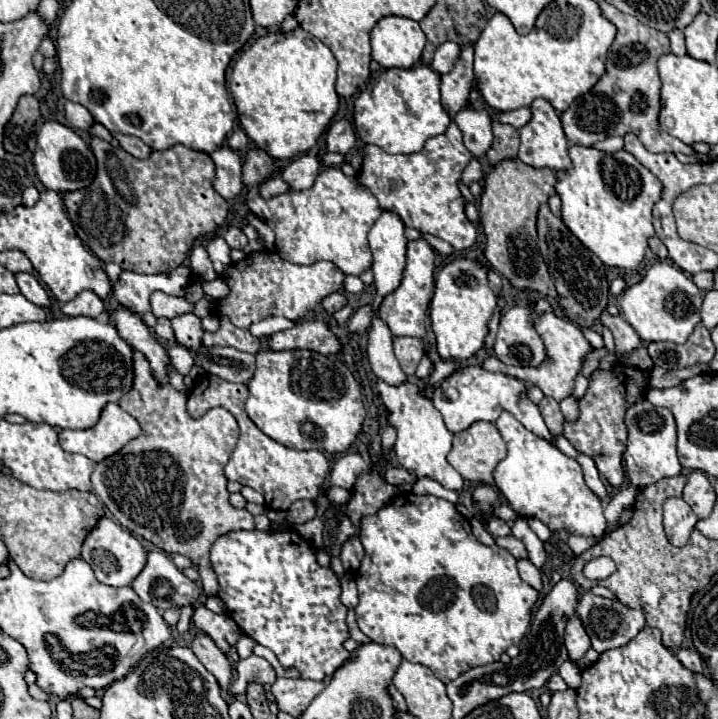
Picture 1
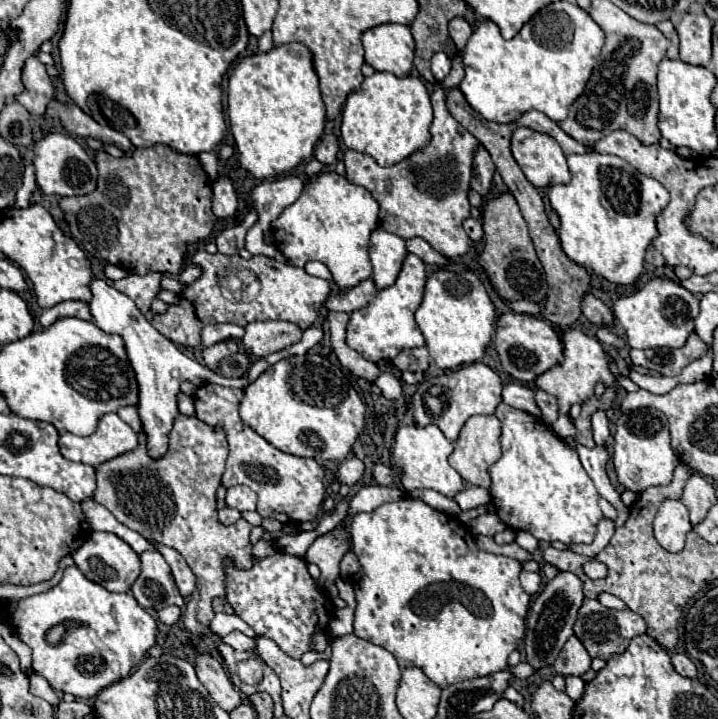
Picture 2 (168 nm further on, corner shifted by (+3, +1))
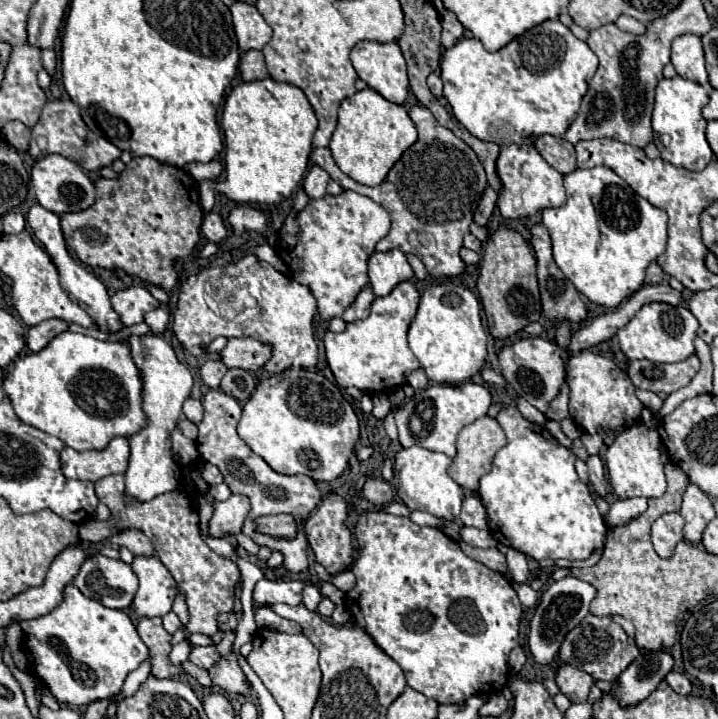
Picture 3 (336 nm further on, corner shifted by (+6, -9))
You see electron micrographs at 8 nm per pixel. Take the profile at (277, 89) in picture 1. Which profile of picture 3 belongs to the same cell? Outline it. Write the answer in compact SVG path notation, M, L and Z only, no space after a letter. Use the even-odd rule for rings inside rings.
M271 77L267 79L259 79L259 81L253 81L253 83L241 83L237 85L227 101L225 101L225 107L223 107L223 117L221 117L221 129L223 129L223 135L225 135L225 181L221 183L221 193L227 195L227 199L235 201L235 203L241 203L241 205L279 205L283 199L289 199L291 193L299 187L307 167L309 167L309 153L311 153L311 139L313 139L313 133L317 131L317 117L305 97L305 93L299 89L299 87L293 87L289 83L279 83L279 81L273 81Z

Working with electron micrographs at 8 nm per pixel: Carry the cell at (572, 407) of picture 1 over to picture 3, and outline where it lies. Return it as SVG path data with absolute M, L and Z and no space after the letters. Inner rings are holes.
M631 497L631 499L619 499L617 503L611 505L609 509L609 527L625 525L637 515L641 515L647 509L647 499L645 497Z

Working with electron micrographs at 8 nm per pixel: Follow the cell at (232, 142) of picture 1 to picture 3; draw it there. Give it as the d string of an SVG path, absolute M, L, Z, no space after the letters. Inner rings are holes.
M209 161L209 163L187 163L183 167L197 183L199 181L215 181L221 175L221 163L219 161Z

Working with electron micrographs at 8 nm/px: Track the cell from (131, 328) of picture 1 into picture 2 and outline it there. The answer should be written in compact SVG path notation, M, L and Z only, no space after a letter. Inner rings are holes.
M94 279L92 285L92 301L90 301L90 311L94 317L94 323L104 331L104 333L114 333L120 335L124 339L124 347L128 353L128 359L134 367L136 379L138 379L138 389L140 389L140 401L138 401L138 413L144 425L144 433L148 435L148 453L152 457L162 457L166 453L166 445L168 445L168 431L172 429L174 417L178 415L178 407L176 407L176 393L180 391L180 381L188 379L194 385L206 385L206 383L218 383L218 385L226 385L226 387L246 387L250 381L254 381L266 367L274 365L280 357L286 355L302 355L306 353L310 347L314 347L318 341L322 341L324 331L316 325L312 325L310 329L304 331L304 337L300 343L280 351L280 353L272 353L268 359L260 359L254 361L252 369L248 371L246 377L240 379L226 379L222 375L218 375L216 371L200 365L198 361L186 357L182 351L178 351L174 347L174 343L170 339L166 339L164 335L160 335L148 321L146 317L138 311L138 307L134 305L134 301L130 301L130 297L126 297L124 293L116 291L114 287L110 287L104 279Z

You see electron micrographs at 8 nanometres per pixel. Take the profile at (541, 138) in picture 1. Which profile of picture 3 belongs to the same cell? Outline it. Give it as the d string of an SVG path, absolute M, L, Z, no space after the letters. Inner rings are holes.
M509 145L503 147L497 157L497 175L501 179L503 189L497 197L497 209L505 219L519 219L519 217L531 217L537 211L543 211L547 207L561 207L565 203L565 187L563 187L563 175L553 169L533 145Z

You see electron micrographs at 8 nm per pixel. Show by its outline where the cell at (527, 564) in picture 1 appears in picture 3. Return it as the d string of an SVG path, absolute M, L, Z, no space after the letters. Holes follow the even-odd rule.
M521 583L517 587L517 595L519 595L519 601L523 607L533 607L537 603L537 593L527 583Z

